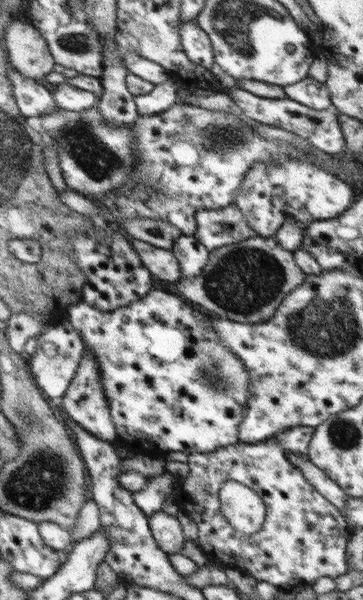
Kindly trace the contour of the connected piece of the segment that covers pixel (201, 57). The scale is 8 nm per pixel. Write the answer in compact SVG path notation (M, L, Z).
M197 18L183 22L179 31L181 48L186 57L195 65L210 69L214 63L211 41L204 30L200 29Z

